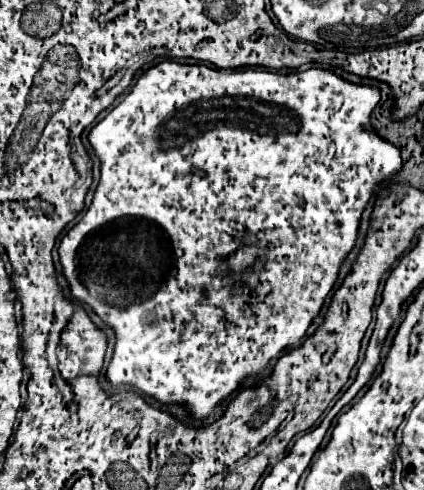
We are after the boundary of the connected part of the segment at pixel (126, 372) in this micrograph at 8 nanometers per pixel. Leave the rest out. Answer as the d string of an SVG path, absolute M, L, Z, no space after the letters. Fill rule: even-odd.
M163 60L151 66L137 80L123 102L119 102L101 122L91 128L87 140L100 159L101 178L85 216L61 238L59 260L73 298L91 306L93 312L115 332L115 354L105 372L107 384L131 386L133 390L153 396L163 404L181 404L189 418L205 420L221 408L221 404L241 386L245 378L265 372L285 348L301 344L307 328L321 310L325 294L329 294L335 286L345 256L355 248L361 214L373 198L373 192L379 188L379 184L391 180L399 174L399 170L403 170L399 148L383 140L371 126L371 112L379 100L381 94L377 86L353 84L337 76L333 70L323 68L279 74L271 70L221 70L203 64L179 64L173 60ZM159 142L171 142L171 150L159 150ZM327 150L335 150L335 154L331 154L331 162L327 162ZM252 242L258 249L258 258L249 265L248 273L256 273L255 283L243 282L243 274L238 272L232 285L231 269L223 260L227 254L237 251L241 244L251 246ZM215 274L221 279L228 277L227 284L219 292L211 288L209 280Z

